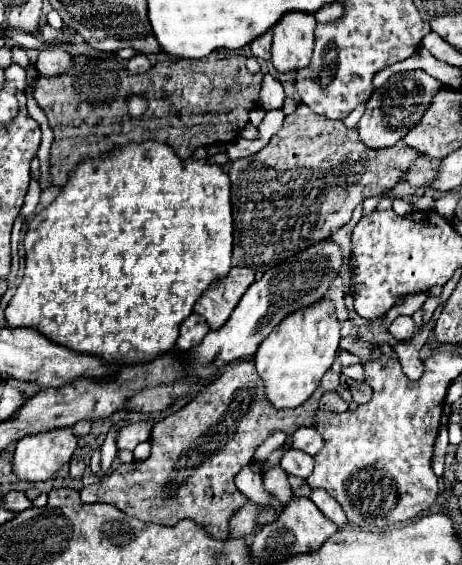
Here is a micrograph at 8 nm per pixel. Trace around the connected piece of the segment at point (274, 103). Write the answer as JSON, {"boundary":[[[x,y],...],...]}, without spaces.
{"boundary":[[[265,75],[265,81],[259,93],[259,105],[265,111],[271,111],[271,109],[283,109],[283,101],[285,101],[285,93],[281,83],[275,77]]]}

